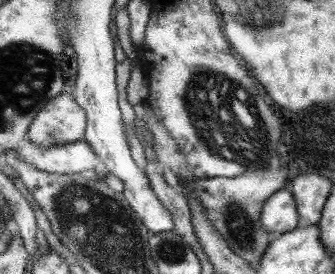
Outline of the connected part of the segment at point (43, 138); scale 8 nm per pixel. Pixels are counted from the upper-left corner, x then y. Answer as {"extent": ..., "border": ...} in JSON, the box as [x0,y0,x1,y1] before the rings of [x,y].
{"extent":[25,93,86,147],"border":[[[62,93],[46,102],[41,110],[37,111],[35,118],[28,124],[28,132],[25,139],[29,143],[39,147],[51,147],[69,142],[77,142],[83,138],[86,127],[86,114],[84,110],[74,101],[72,94]]]}

